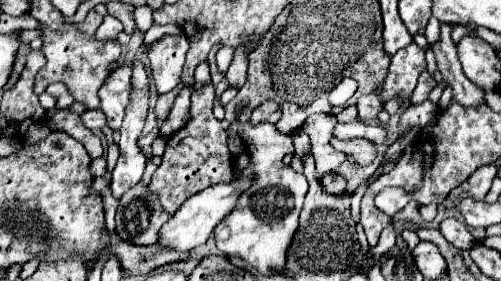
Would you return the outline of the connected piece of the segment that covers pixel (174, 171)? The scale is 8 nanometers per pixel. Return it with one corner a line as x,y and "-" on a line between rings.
208,84
192,94
190,114
192,120
186,122
184,128
174,132
166,142
166,152
162,156
162,164
156,168
148,190
156,192
162,208
169,214
174,214
190,194
198,194
204,188
220,182
232,182
232,162
230,150
226,146
226,130
220,120
212,114
214,102
214,86

